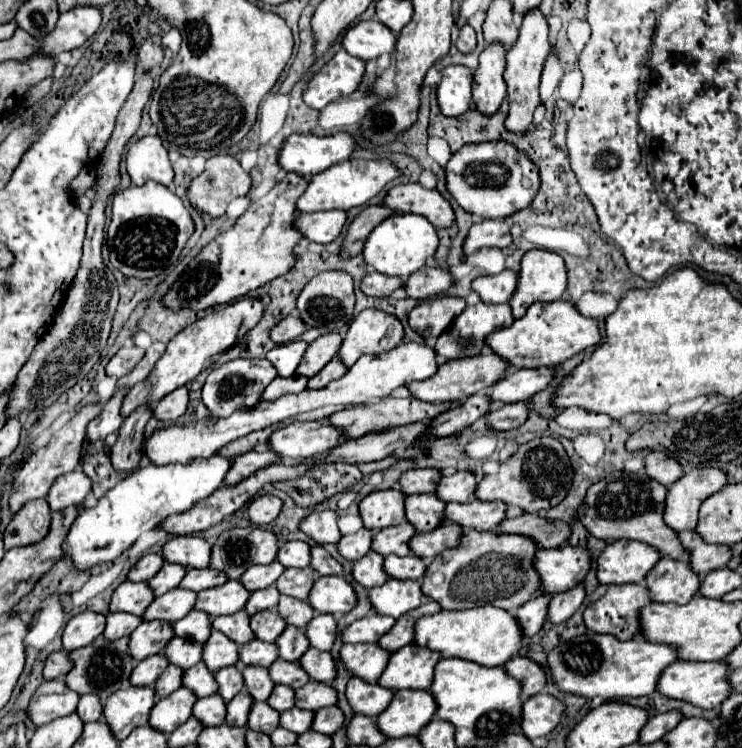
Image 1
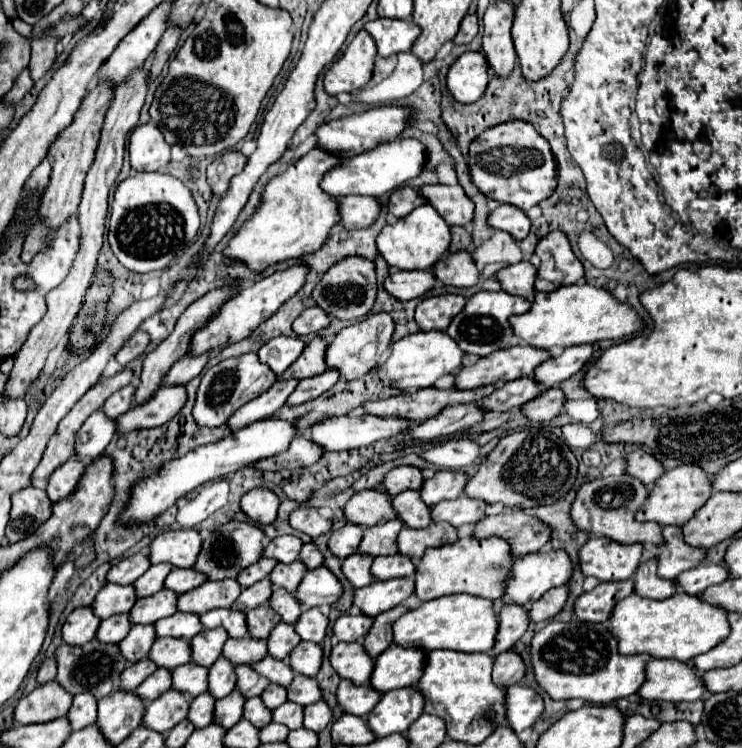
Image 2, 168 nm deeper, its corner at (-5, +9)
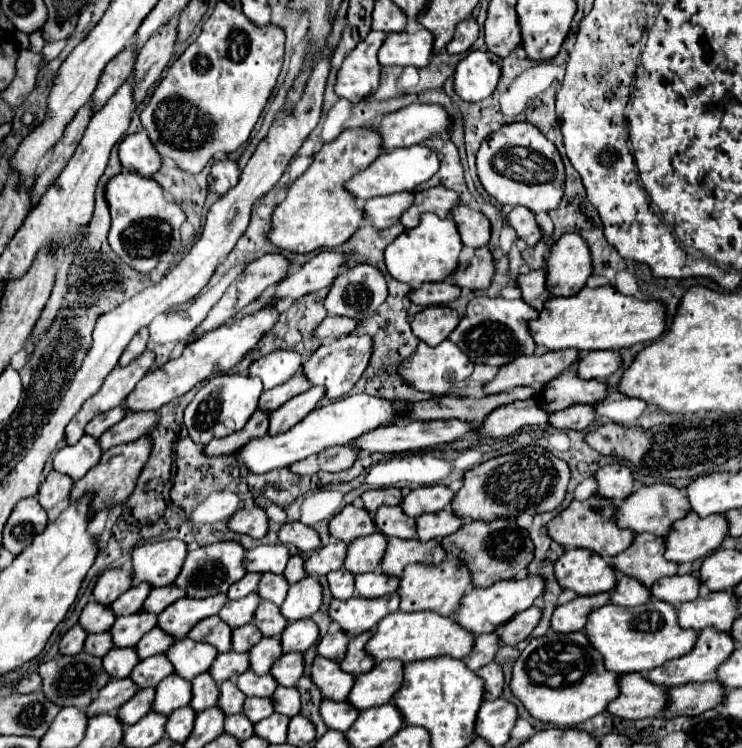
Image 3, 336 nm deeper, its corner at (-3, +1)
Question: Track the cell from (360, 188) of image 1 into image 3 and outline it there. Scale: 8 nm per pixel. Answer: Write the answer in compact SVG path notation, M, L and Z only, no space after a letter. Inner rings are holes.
M412 145L394 149L394 153L382 153L368 169L356 173L350 181L346 181L346 191L356 199L372 199L378 195L394 195L404 191L414 191L420 183L428 181L438 171L438 155L424 147L424 145Z

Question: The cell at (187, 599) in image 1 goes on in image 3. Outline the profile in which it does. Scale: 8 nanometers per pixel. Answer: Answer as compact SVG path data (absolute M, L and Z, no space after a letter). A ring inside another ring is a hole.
M148 611L118 617L110 629L112 641L116 647L134 647L142 639L142 635L156 625L158 625L158 615Z

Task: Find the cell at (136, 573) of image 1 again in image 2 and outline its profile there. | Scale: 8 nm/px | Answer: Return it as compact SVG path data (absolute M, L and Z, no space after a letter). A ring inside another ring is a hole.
M134 553L134 555L118 561L116 565L112 565L106 579L108 579L108 583L116 583L116 585L132 585L148 567L150 567L148 555Z

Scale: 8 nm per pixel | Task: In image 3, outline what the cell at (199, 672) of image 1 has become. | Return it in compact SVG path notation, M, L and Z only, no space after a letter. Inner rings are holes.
M176 673L160 681L156 687L156 699L154 699L154 711L170 715L174 709L190 705L190 681L178 677Z

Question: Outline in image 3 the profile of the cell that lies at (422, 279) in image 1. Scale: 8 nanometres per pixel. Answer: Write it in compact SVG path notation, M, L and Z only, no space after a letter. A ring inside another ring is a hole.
M486 247L476 249L470 263L460 263L458 269L452 273L454 283L460 289L470 289L470 291L488 289L492 275L494 275L494 259Z

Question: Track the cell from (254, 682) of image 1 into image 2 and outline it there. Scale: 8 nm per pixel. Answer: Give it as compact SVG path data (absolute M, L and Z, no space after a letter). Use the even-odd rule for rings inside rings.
M236 665L234 667L234 673L236 673L236 689L246 697L256 697L260 695L270 683L268 679L260 677L250 665Z

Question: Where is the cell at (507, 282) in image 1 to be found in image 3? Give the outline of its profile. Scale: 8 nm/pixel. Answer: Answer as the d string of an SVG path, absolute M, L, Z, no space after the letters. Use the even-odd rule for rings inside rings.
M536 269L536 271L530 271L530 273L526 273L526 275L518 275L516 277L516 285L520 287L520 291L522 291L522 299L528 303L528 305L532 305L534 309L542 309L542 305L544 305L544 301L550 297L548 293L546 293L546 273L544 273L544 269Z

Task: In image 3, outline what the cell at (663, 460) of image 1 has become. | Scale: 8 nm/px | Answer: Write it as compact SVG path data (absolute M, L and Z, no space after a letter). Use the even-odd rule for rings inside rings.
M612 463L594 473L598 479L598 493L610 499L626 499L634 489L634 475L626 465Z

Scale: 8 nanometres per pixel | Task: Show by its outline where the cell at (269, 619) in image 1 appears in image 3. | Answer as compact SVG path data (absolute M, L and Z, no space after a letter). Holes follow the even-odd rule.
M242 625L232 631L232 649L234 651L250 651L262 639L262 631L254 625Z

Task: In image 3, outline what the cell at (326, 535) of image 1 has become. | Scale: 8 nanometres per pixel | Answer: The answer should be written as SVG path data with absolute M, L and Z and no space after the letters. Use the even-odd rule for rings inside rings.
M300 521L284 523L278 531L278 537L280 537L282 543L290 543L290 545L298 547L300 551L312 551L312 549L320 547L318 531L300 523Z

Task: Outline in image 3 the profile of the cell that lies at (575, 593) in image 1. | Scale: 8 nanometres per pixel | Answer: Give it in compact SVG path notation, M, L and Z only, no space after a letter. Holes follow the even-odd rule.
M530 607L522 613L518 613L514 619L510 619L508 623L504 623L500 627L500 639L508 645L514 645L518 641L524 641L526 637L530 637L532 629L538 625L542 617L542 609L540 607Z

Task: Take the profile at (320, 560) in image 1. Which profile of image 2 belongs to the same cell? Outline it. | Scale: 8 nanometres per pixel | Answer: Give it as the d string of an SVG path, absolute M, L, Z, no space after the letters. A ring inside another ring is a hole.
M306 543L306 545L302 547L302 551L300 551L298 561L302 561L308 569L316 569L316 567L322 565L324 559L322 559L322 553L316 549L314 543Z

